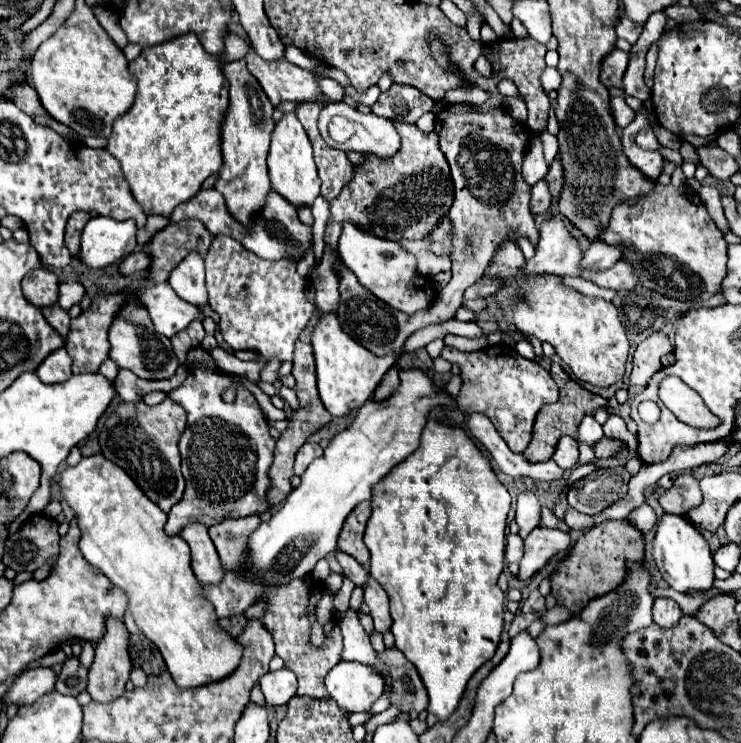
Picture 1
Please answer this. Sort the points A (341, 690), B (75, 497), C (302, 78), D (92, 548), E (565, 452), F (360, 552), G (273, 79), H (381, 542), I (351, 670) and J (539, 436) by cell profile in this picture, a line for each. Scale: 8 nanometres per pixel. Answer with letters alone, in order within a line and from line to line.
A I
B D
C G
E
F
H
J

